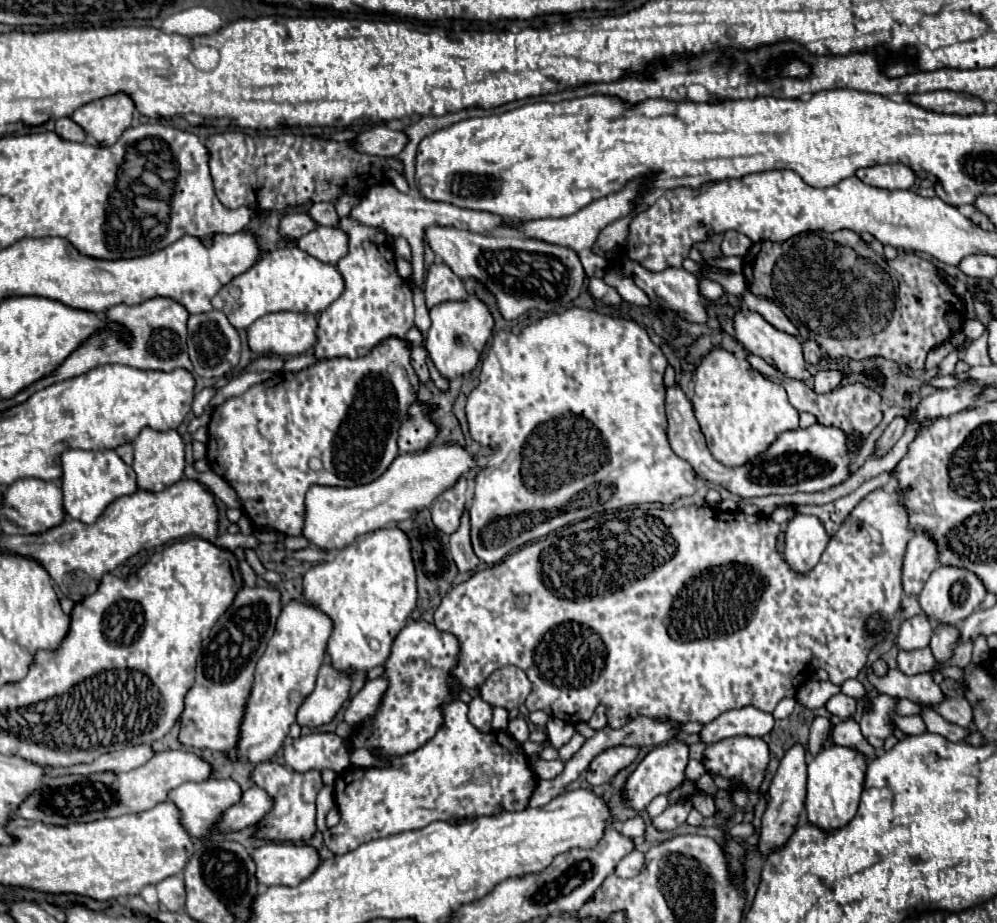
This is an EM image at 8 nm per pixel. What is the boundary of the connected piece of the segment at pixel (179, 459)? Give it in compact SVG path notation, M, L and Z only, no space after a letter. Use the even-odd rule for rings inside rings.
M144 427L132 443L134 463L132 469L138 477L138 487L144 491L164 491L184 477L184 441L176 431L154 431Z

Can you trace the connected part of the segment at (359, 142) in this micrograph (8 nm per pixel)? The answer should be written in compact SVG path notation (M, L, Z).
M370 127L362 131L354 139L354 147L360 153L366 155L378 155L378 157L396 157L404 145L406 145L406 135L402 131L392 131L388 127Z

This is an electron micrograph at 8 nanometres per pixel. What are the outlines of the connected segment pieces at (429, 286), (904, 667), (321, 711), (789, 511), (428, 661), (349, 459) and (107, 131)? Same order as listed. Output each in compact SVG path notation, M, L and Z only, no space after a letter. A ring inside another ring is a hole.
M436 263L430 267L430 273L424 283L424 295L428 309L444 301L466 301L468 297L464 283L444 263Z
M928 647L912 649L912 651L900 651L900 655L898 655L898 669L904 671L906 675L930 671L934 667L934 663L937 663L936 659Z
M324 663L318 671L316 689L304 699L298 709L298 725L320 727L336 715L342 703L348 699L350 691L350 675L332 669Z
M778 507L774 513L772 513L772 519L780 525L786 525L786 521L790 521L790 517L794 517L794 513L798 513L796 509L792 507Z
M414 621L406 625L392 641L390 655L384 663L384 675L388 681L386 693L382 695L378 713L368 725L352 729L346 737L348 749L354 751L364 747L380 757L400 757L420 749L438 729L442 727L444 713L442 705L458 699L462 685L450 677L454 661L458 661L460 645L452 633L442 633L434 623Z
M388 337L386 341L380 341L366 357L360 359L322 359L316 361L314 365L298 371L298 373L290 373L290 377L286 373L278 373L272 379L258 383L254 387L250 387L244 395L240 397L232 397L228 401L224 401L222 405L218 405L212 413L212 419L208 423L208 451L206 451L206 459L210 463L210 469L220 475L238 495L240 503L242 503L242 511L246 513L246 517L254 523L252 529L256 531L278 531L284 535L300 535L302 533L302 525L306 519L306 493L312 485L326 485L326 487L356 487L356 485L366 485L370 481L376 481L378 477L382 477L382 473L392 465L394 457L398 457L398 429L402 425L402 421L406 421L408 409L410 405L414 405L418 395L418 375L412 369L410 363L410 345L400 339L400 337ZM318 457L322 461L322 467L318 471L310 469L310 459Z
M116 93L82 105L72 113L72 121L76 121L98 145L110 147L130 127L132 113L132 99L124 93Z

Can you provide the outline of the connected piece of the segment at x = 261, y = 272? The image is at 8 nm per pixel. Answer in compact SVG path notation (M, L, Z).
M298 247L264 253L248 271L226 283L212 299L212 307L224 311L236 329L246 329L256 319L274 311L294 311L320 315L344 291L344 279L334 265L310 257Z

